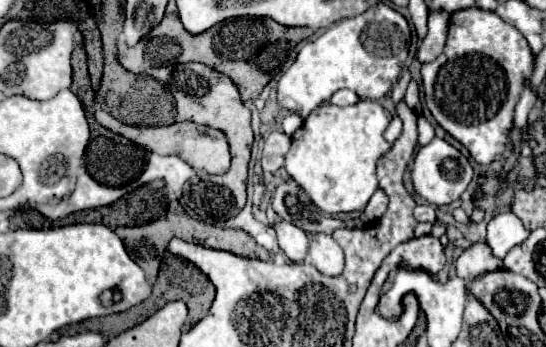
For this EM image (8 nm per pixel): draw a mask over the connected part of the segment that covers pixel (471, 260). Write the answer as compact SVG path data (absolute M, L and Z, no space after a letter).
M473 243L467 247L455 261L455 271L463 279L473 279L489 269L501 269L503 263L491 253L491 247L487 243Z

